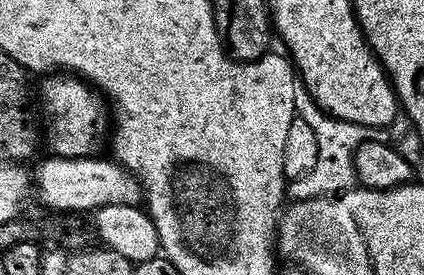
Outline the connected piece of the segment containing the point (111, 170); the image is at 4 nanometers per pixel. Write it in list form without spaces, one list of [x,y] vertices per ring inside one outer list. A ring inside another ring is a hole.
[[[50,156],[48,158],[41,164],[38,172],[36,171],[34,180],[36,192],[39,192],[41,200],[52,208],[50,209],[51,211],[65,214],[90,214],[101,210],[103,207],[140,206],[143,201],[143,185],[128,170],[125,170],[121,164],[111,159],[102,160],[100,156],[90,158],[58,158]]]

